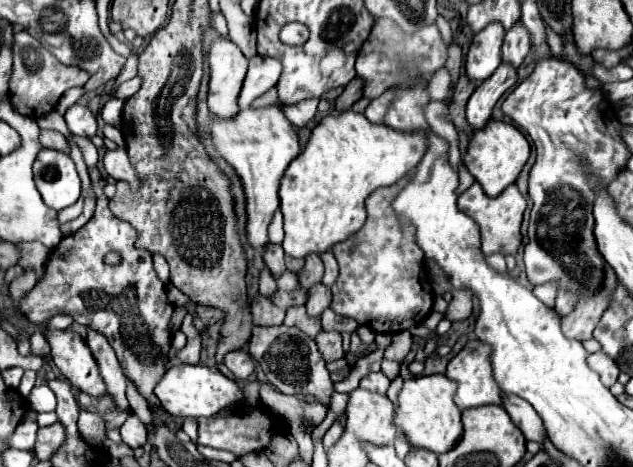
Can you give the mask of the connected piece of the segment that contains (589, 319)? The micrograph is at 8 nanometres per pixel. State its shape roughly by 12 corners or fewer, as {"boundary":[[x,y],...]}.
{"boundary":[[606,263],[604,291],[580,299],[572,315],[562,317],[564,335],[592,339],[608,309],[616,277]]}

